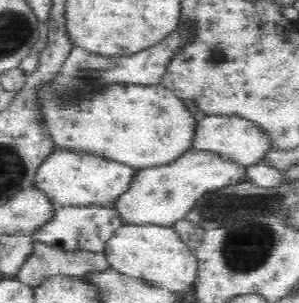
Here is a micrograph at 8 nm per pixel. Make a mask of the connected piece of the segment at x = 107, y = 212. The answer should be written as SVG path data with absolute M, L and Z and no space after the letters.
M113 205L97 207L57 207L55 216L47 224L32 230L36 241L47 246L60 248L65 252L89 251L104 252L105 243L111 235L123 226L123 219L119 217L119 211Z

